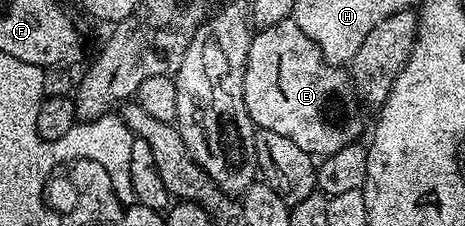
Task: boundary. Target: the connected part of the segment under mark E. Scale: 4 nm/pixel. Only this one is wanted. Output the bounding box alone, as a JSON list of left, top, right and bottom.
[244,18,364,158]

